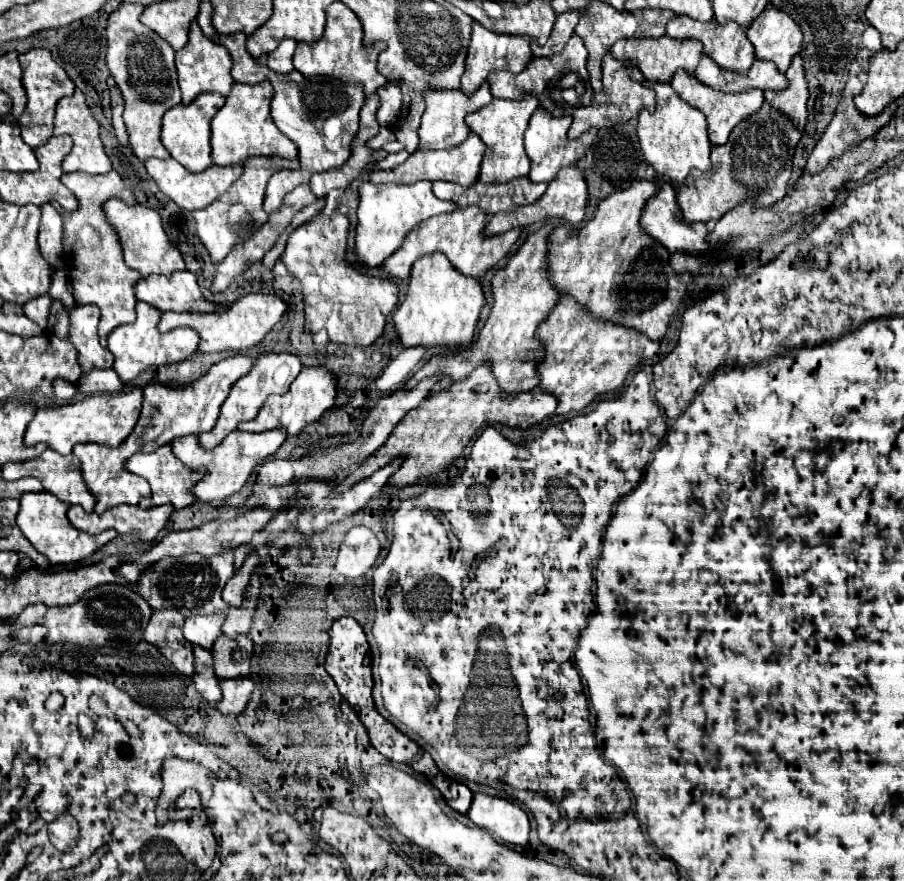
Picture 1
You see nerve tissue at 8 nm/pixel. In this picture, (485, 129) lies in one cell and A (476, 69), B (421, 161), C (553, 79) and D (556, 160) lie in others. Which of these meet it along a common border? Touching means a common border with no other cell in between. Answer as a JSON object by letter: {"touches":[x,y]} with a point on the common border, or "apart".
{"A":"apart","B":{"touches":[482,155]},"C":{"touches":[519,98]},"D":{"touches":[524,145]}}

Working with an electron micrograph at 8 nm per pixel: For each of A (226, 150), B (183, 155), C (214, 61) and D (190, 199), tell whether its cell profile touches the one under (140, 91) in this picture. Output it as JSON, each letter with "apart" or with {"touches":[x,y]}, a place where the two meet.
{"A":"apart","B":{"touches":[160,130]},"C":{"touches":[176,77]},"D":{"touches":[157,157]}}

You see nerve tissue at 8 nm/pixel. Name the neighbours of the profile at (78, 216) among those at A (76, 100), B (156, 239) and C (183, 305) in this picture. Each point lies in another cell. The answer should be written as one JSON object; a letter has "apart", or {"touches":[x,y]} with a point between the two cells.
{"A":{"touches":[87,172]},"B":{"touches":[117,234]},"C":{"touches":[133,289]}}

